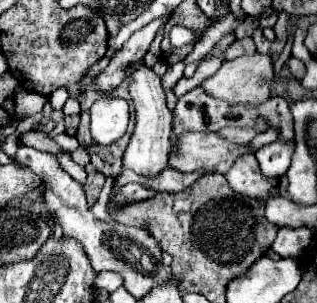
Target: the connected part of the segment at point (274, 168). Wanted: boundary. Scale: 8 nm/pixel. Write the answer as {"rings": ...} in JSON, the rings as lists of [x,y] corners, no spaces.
{"rings":[[[276,140],[276,142],[266,144],[260,150],[256,150],[256,158],[258,158],[264,174],[284,176],[290,166],[294,148],[296,148],[294,140]]]}

